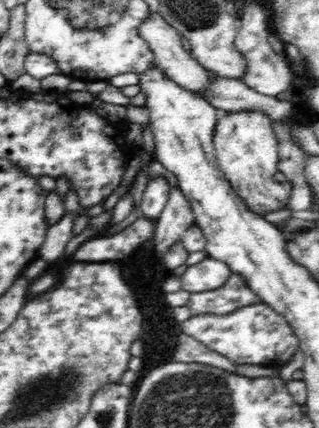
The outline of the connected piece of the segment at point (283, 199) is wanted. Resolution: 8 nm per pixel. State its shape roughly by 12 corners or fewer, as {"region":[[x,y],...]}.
{"region":[[263,112],[215,127],[225,178],[257,216],[287,208],[279,143]]}

